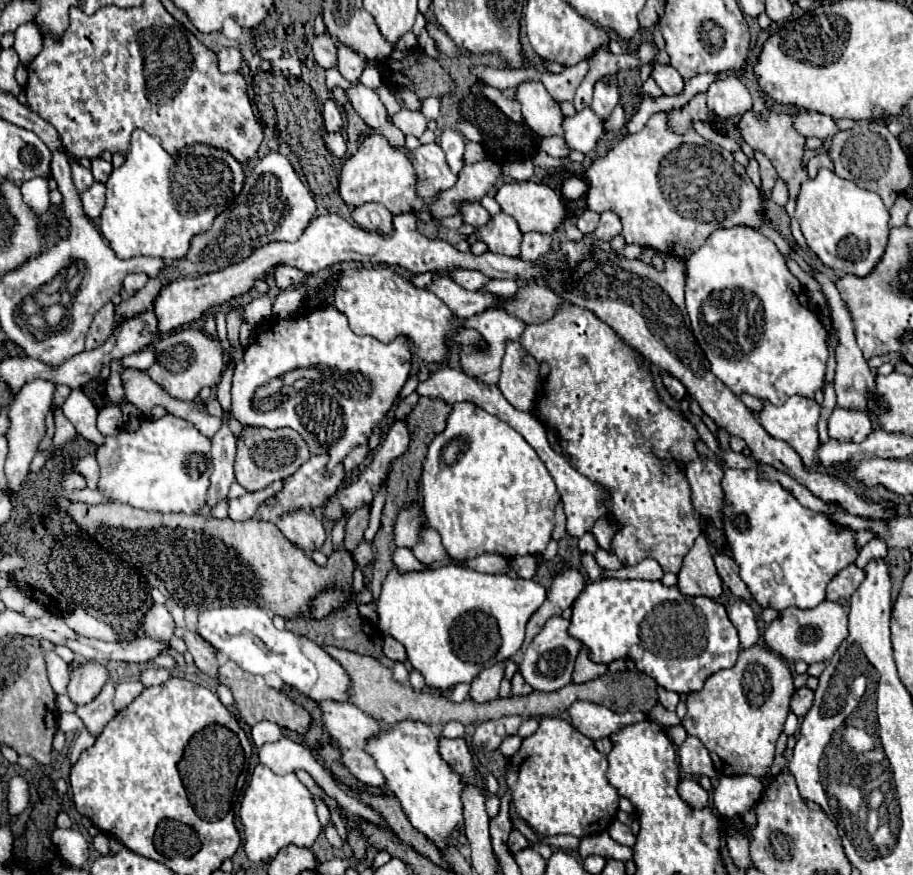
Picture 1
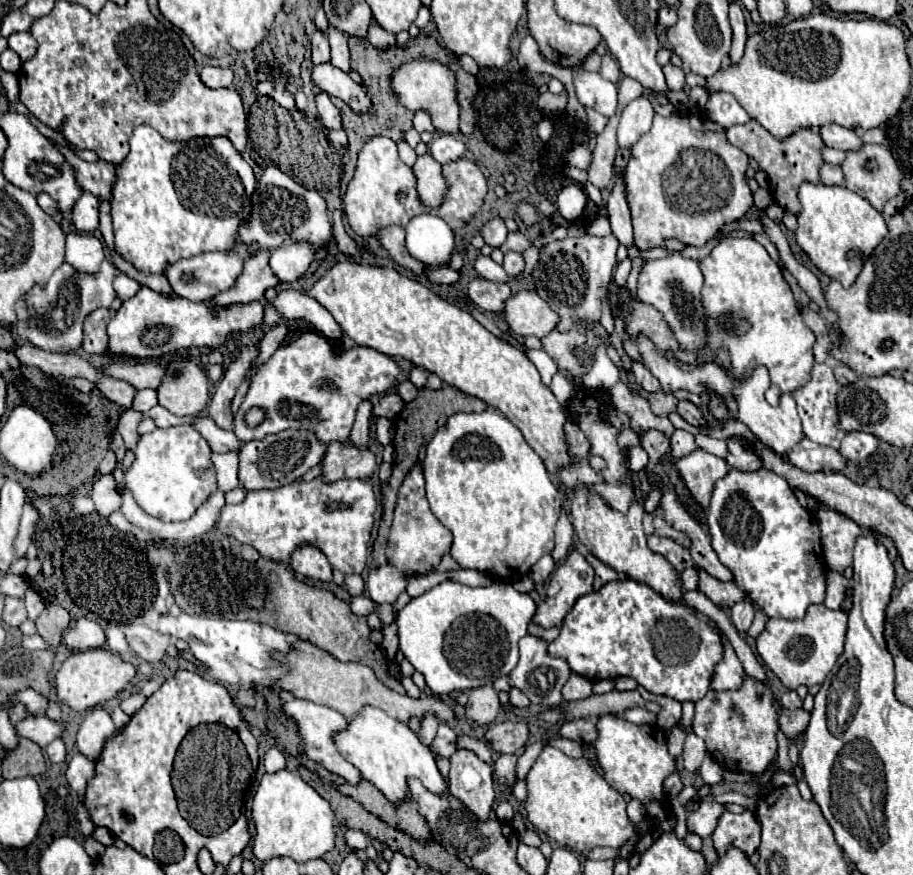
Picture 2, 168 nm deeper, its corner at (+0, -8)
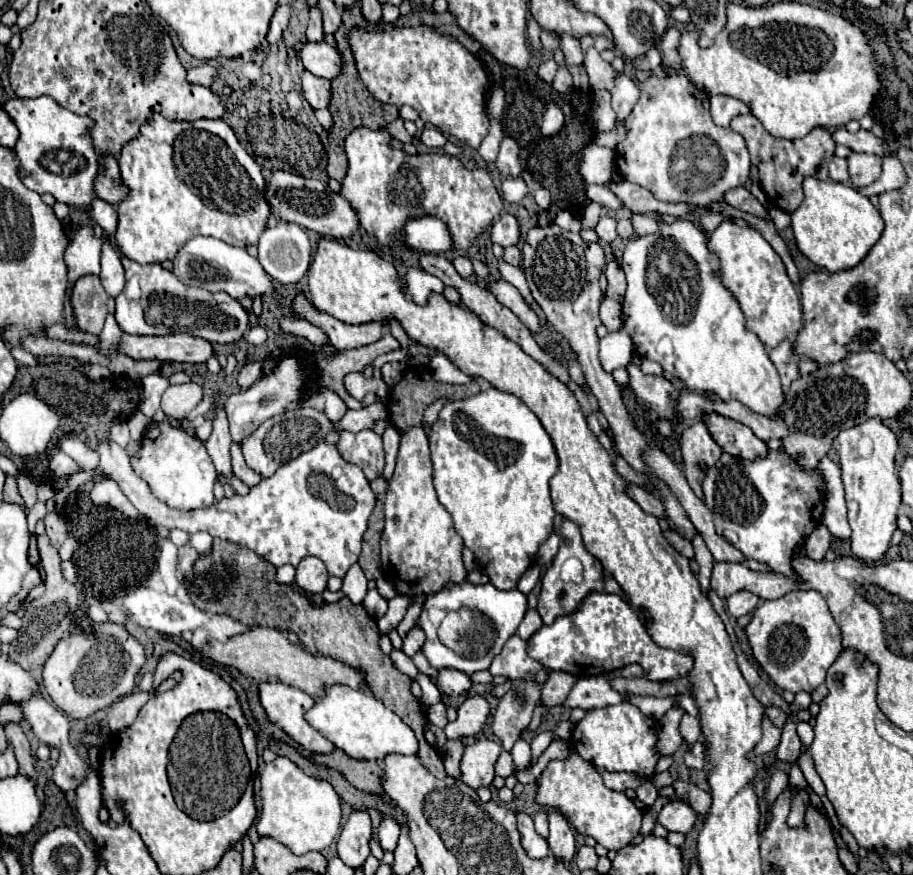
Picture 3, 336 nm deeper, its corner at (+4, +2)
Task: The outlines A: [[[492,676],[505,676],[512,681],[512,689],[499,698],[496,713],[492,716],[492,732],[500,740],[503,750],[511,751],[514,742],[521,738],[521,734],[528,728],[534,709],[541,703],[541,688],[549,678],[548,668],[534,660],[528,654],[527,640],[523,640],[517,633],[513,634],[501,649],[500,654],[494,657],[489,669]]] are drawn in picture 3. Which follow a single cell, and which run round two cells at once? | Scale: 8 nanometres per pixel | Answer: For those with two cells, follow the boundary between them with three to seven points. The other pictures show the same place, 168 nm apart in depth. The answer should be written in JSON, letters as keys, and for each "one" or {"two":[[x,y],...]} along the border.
{"A":{"two":[[512,681],[514,679],[532,678],[542,685]]}}

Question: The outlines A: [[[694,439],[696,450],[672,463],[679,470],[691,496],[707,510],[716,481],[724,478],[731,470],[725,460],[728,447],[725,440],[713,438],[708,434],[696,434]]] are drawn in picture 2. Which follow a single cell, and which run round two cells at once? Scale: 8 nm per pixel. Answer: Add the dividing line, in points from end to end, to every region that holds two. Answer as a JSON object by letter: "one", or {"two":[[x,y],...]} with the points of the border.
{"A":{"two":[[697,447],[705,448],[715,455],[724,458]]}}

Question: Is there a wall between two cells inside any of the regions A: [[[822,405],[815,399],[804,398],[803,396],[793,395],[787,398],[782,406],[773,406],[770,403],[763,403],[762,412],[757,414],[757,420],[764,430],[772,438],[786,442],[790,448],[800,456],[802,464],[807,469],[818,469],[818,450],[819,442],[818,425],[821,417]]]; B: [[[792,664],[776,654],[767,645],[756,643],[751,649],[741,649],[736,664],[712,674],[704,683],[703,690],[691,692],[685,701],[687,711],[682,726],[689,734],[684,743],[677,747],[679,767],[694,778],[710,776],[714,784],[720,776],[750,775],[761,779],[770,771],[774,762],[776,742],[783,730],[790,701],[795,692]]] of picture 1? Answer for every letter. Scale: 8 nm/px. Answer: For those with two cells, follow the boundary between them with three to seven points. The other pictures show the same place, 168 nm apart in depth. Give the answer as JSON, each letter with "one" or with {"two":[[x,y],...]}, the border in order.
{"A":"one","B":{"two":[[689,735],[694,735],[704,746],[713,768],[720,775]]}}

